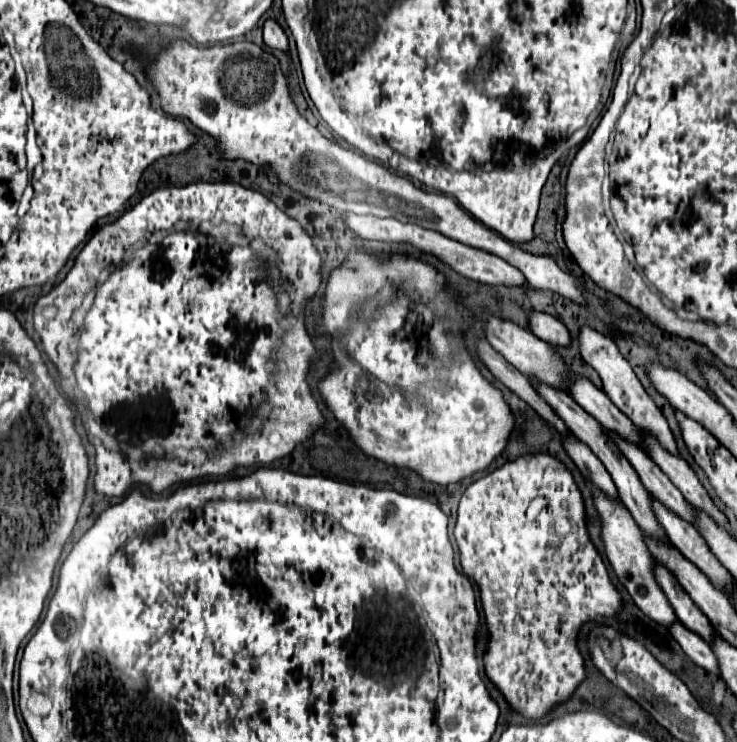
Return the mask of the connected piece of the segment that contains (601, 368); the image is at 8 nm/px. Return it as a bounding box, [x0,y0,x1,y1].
[577,325,677,453]

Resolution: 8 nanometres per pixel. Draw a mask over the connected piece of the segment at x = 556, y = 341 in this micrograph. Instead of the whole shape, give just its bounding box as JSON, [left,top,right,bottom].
[525,309,571,345]

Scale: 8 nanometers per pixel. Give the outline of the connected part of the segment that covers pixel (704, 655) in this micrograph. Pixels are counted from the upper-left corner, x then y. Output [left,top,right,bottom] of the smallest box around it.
[667,621,719,673]

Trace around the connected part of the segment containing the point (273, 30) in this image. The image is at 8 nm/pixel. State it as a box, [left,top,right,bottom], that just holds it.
[263,19,289,53]

